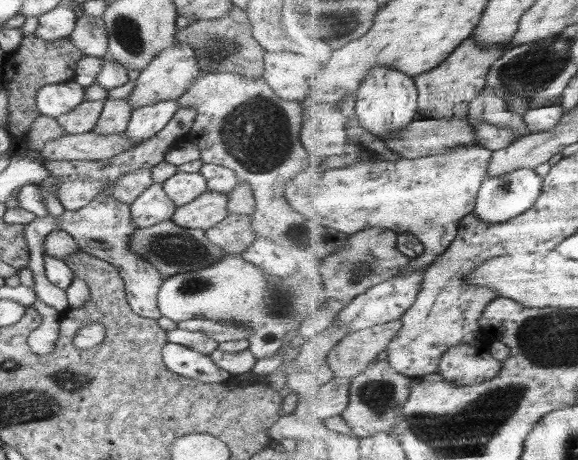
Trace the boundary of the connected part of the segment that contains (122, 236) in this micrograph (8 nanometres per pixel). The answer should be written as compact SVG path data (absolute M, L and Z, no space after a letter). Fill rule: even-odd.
M103 190L95 196L89 204L75 211L65 210L62 216L55 217L48 214L47 217L36 217L31 223L25 225L24 238L28 243L29 268L34 275L35 285L33 286L36 299L54 307L57 311L63 312L70 308L66 292L53 285L45 275L45 270L49 267L45 260L43 243L46 235L52 231L66 231L77 242L79 250L88 255L97 257L99 260L107 261L119 270L124 281L126 298L130 308L140 315L149 319L157 320L162 315L158 308L158 291L164 282L161 272L151 265L137 253L129 249L132 235L138 227L131 219L130 206L117 201L109 190Z

